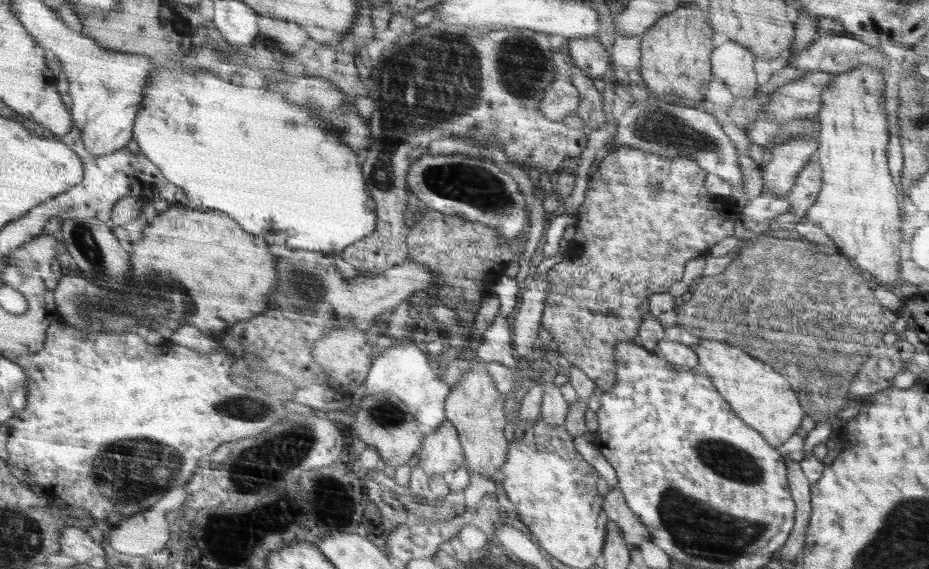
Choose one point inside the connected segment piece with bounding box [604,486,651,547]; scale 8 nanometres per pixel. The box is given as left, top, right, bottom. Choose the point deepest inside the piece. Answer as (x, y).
(635, 533)

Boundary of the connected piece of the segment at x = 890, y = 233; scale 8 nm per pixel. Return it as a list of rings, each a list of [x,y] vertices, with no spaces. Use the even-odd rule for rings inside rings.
[[[862,64],[836,74],[828,88],[822,90],[822,111],[820,117],[819,142],[816,149],[818,164],[822,168],[822,188],[818,199],[810,206],[804,220],[813,222],[836,244],[836,251],[856,262],[877,284],[890,288],[900,285],[900,216],[898,216],[898,192],[886,166],[886,146],[888,146],[888,124],[885,112],[884,70]]]

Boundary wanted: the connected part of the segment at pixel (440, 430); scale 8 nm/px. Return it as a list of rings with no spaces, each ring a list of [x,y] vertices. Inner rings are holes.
[[[444,420],[440,426],[437,426],[433,431],[428,433],[428,438],[422,440],[422,453],[418,456],[420,462],[419,468],[428,476],[428,479],[434,476],[444,477],[448,472],[455,472],[461,468],[466,462],[466,456],[462,448],[462,443],[459,441],[459,431],[451,422]]]

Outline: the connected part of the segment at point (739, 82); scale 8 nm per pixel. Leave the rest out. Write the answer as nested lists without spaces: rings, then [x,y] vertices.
[[[735,41],[718,46],[711,55],[714,78],[726,84],[736,98],[752,98],[757,93],[755,56]]]

